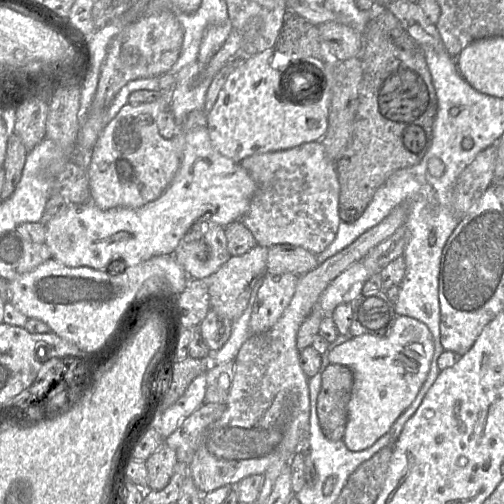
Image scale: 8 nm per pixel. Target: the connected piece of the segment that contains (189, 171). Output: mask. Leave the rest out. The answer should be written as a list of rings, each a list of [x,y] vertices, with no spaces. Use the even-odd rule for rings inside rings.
[[[207,119],[205,127],[196,127],[190,131],[187,131],[184,134],[184,149],[183,149],[183,157],[180,164],[180,167],[171,182],[168,188],[164,191],[164,193],[156,200],[148,203],[147,205],[141,208],[112,208],[109,210],[101,210],[98,208],[92,201],[83,204],[70,204],[68,209],[62,214],[57,214],[55,217],[50,219],[45,224],[46,237],[45,244],[51,251],[52,258],[61,262],[62,264],[68,267],[89,267],[95,270],[100,270],[108,273],[108,265],[114,260],[123,260],[125,263],[125,270],[131,266],[137,265],[143,261],[146,261],[153,256],[159,255],[168,255],[172,254],[177,245],[179,244],[182,237],[186,234],[186,232],[190,229],[190,227],[199,219],[207,219],[211,222],[214,222],[222,227],[226,227],[230,223],[234,221],[241,220],[241,218],[247,213],[249,210],[250,202],[253,197],[253,194],[256,189],[256,184],[249,173],[244,169],[241,164],[232,161],[231,159],[223,156],[218,152],[218,150],[213,146],[208,130],[207,130]]]

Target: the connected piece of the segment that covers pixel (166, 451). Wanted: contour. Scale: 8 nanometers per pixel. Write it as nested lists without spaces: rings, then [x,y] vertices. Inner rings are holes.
[[[164,443],[145,461],[148,471],[148,489],[159,491],[170,481],[177,464],[176,452]]]

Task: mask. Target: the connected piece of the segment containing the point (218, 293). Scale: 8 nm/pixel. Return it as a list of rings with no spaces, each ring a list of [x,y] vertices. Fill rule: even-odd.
[[[257,245],[241,256],[231,256],[215,273],[205,280],[210,296],[210,308],[232,322],[246,310],[256,282],[268,273],[267,256],[269,248]]]

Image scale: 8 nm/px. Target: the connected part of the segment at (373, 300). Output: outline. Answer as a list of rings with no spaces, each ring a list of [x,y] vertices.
[[[378,291],[372,295],[359,295],[353,302],[351,336],[363,334],[385,335],[393,326],[397,313],[386,292]]]

